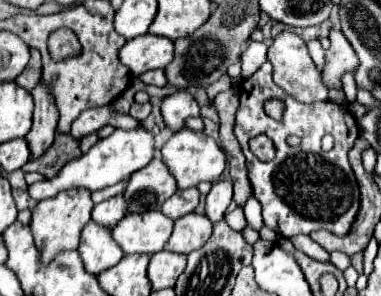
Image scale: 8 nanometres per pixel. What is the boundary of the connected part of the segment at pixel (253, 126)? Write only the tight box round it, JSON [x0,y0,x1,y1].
[236,62,360,238]

